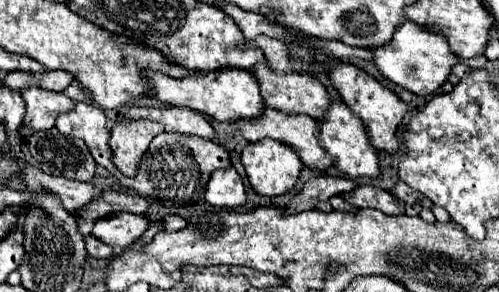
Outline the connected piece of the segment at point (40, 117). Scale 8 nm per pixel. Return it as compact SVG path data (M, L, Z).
M27 88L21 92L27 112L23 124L33 130L49 130L55 126L55 118L65 110L71 110L73 100L63 92L49 92L43 88Z

